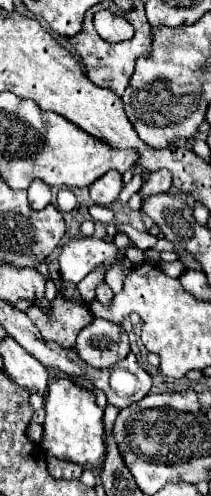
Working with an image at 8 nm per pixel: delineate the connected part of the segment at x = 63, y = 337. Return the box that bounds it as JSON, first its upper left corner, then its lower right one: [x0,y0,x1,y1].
[27,261,93,349]

